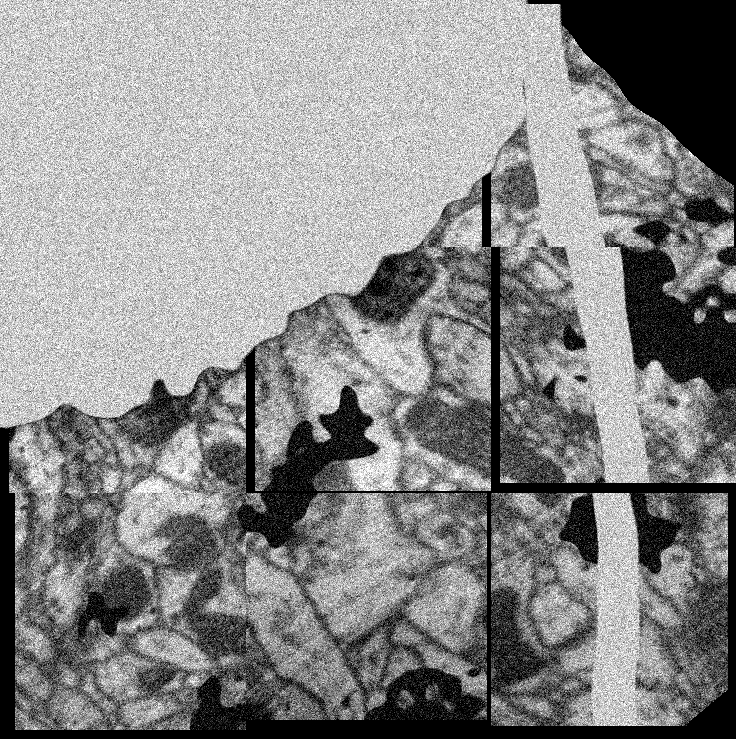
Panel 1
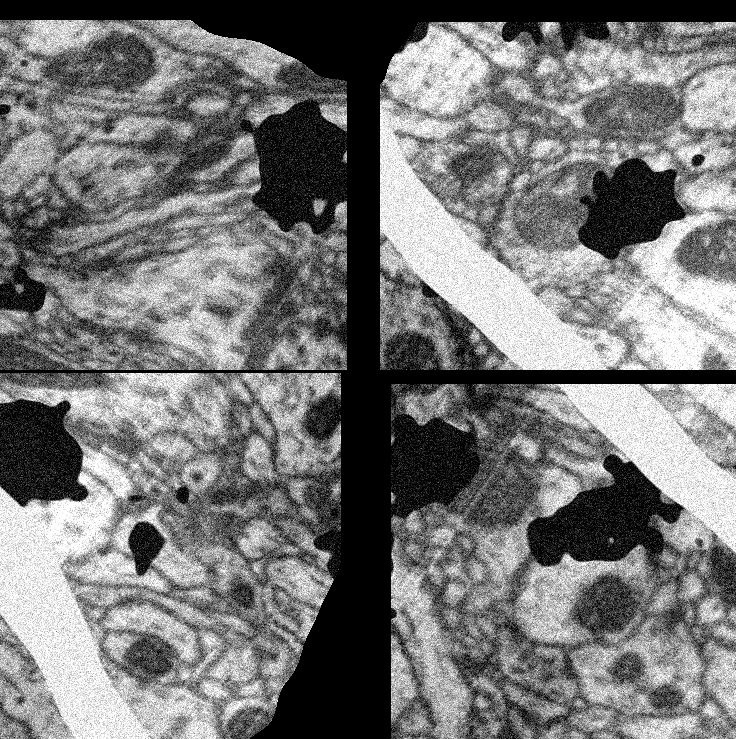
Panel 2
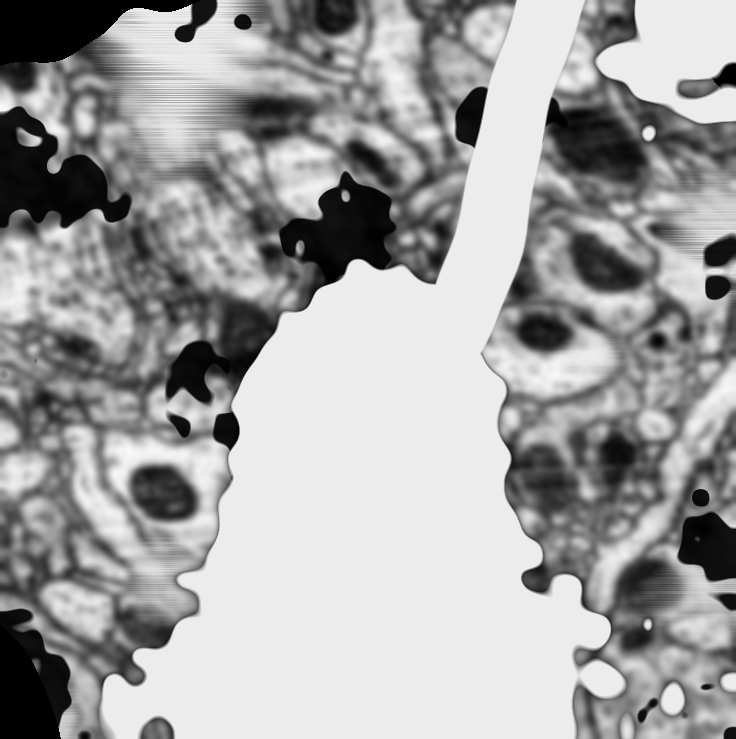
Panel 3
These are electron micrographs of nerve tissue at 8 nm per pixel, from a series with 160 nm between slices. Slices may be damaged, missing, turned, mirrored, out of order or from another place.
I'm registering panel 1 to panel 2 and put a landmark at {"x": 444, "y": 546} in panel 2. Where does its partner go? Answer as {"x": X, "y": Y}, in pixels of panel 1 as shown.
{"x": 96, "y": 441}

